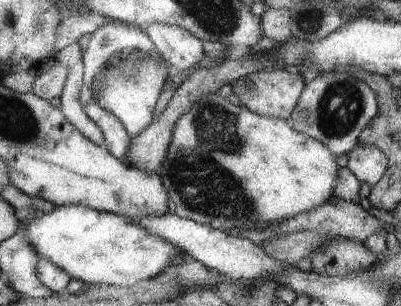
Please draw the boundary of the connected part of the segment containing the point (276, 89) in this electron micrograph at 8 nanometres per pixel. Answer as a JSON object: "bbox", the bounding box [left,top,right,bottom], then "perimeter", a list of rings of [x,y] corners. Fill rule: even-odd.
{"bbox":[232,64,306,119],"perimeter":[[[271,64],[265,66],[259,72],[241,77],[235,83],[232,83],[233,92],[237,94],[243,106],[252,109],[258,115],[280,119],[288,119],[292,115],[296,108],[296,103],[299,102],[306,86],[303,76],[298,71],[296,73],[291,72],[281,67],[272,67]]]}

